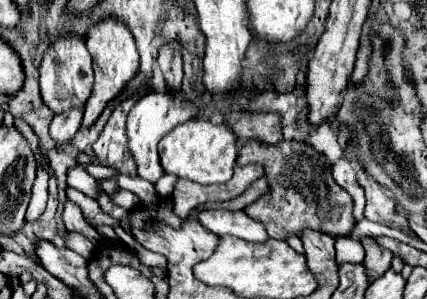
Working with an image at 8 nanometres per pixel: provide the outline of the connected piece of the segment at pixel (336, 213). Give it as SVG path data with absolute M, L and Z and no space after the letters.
M256 138L242 144L238 152L238 164L264 164L270 192L258 198L254 204L244 208L248 216L260 220L270 238L284 240L286 234L300 234L300 228L312 228L320 232L328 232L332 236L342 236L344 232L352 232L352 198L340 188L332 174L330 162L318 154L310 144L296 140L280 140L278 144L266 144Z

